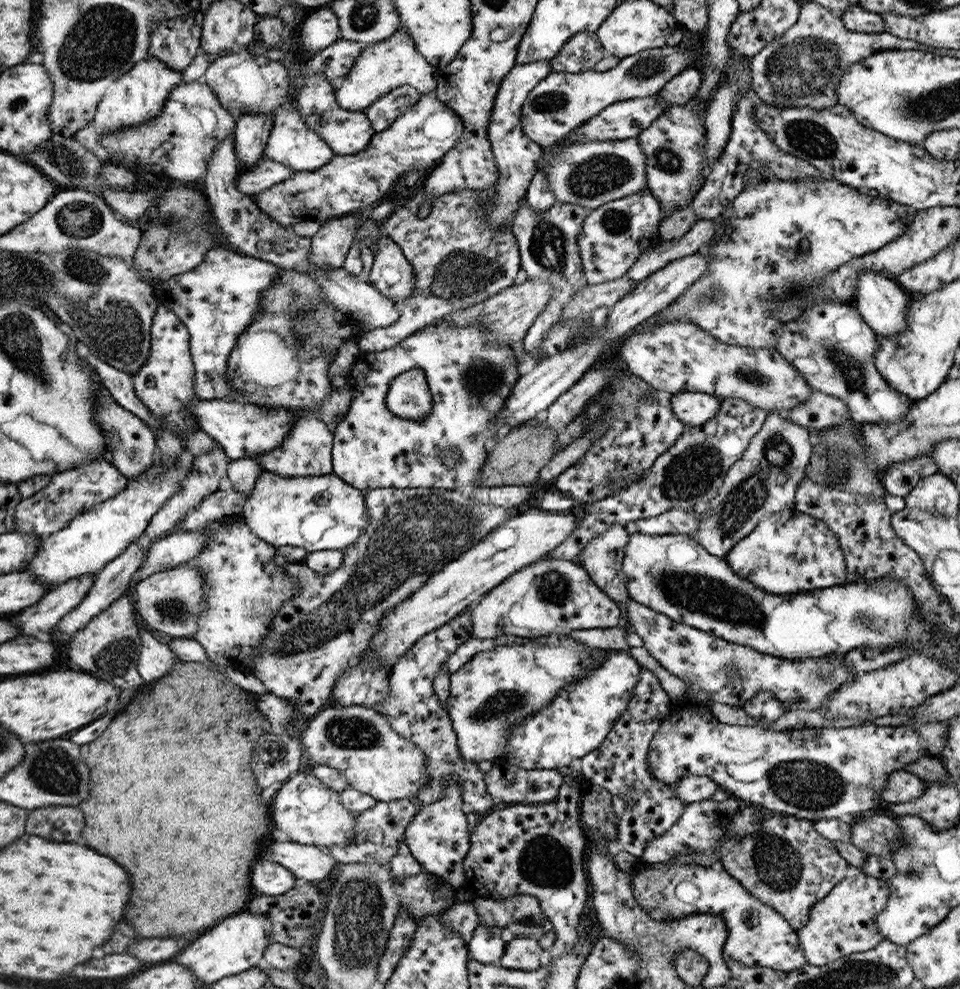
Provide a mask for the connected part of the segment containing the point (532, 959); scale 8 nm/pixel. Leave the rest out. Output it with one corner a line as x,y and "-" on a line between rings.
516,937
506,943
506,952
503,954
503,966
512,970
531,971
539,969
544,964
542,958
544,948
539,945
539,941

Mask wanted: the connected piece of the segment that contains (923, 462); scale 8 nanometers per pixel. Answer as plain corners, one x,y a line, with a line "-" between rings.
932,457
913,458
892,463
882,473
881,483
888,493
905,498
921,478
938,472
939,466

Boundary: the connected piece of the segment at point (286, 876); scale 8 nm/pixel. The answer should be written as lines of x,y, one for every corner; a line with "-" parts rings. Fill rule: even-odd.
260,860
256,862
256,870
252,870
252,882
258,896
278,896
294,888
300,881
281,864

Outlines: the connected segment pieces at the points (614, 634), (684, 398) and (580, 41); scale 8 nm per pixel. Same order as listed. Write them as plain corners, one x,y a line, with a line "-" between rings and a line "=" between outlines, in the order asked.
624,627
614,628
595,628
588,630
575,630
572,636
576,640
578,648
581,645
590,648
611,650
611,649
629,649
629,644
625,638
626,629
=
677,392
669,398
669,405
673,415
685,425
704,424
718,411
722,398
716,398
701,392
=
579,32
568,38
559,53
549,59
551,70
556,72
584,72
594,68
597,62
608,56
594,32

